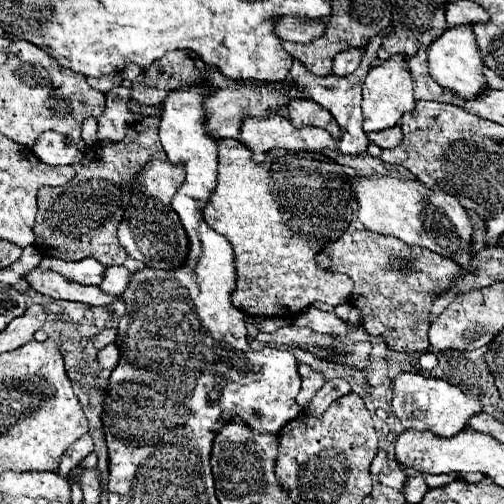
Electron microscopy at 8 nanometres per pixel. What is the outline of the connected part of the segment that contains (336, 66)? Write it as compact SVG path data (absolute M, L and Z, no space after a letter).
M348 49L344 53L338 53L338 57L334 57L332 63L332 75L338 77L350 75L360 65L360 57L362 57L362 49Z

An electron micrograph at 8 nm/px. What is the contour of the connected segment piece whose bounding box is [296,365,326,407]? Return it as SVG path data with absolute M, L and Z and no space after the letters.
M300 365L298 373L302 377L302 389L296 395L296 401L298 401L300 407L306 407L308 401L312 401L312 397L316 395L316 387L322 387L326 379L324 379L322 373L314 371L310 365Z

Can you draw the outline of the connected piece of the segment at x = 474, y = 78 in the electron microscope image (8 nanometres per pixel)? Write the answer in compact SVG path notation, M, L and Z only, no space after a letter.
M458 25L458 27L448 27L446 33L442 33L434 43L428 47L428 69L430 75L436 83L442 87L448 87L464 97L476 97L482 93L488 83L482 75L482 59L478 55L478 45L472 29L468 25Z

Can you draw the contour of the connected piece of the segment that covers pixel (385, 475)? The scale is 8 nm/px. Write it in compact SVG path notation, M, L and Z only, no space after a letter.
M384 469L384 471L380 471L380 475L378 475L378 481L382 483L382 485L392 485L394 489L398 489L398 491L402 491L402 487L404 487L404 481L406 481L406 475L402 473L402 471L398 471L398 469Z

